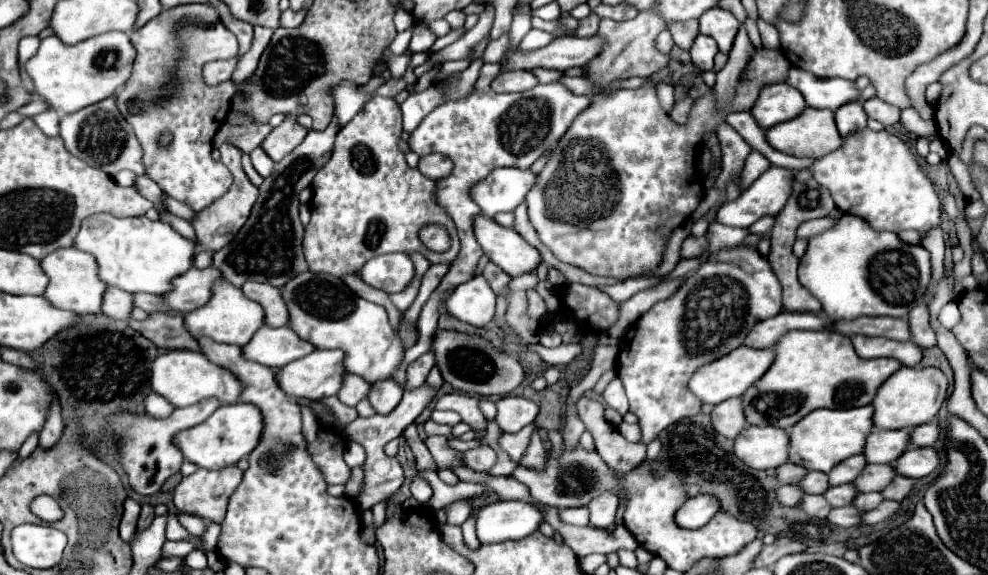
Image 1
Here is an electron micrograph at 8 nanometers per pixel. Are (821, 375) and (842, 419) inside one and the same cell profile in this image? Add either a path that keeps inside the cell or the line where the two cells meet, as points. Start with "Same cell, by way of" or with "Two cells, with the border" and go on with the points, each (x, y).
Two cells, with the border (789, 431), (798, 422), (801, 422), (802, 418), (805, 418), (817, 409), (839, 410), (871, 405)

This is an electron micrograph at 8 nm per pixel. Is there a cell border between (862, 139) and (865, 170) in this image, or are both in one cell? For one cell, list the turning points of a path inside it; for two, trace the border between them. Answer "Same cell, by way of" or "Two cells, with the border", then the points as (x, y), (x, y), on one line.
Same cell, by way of (869, 162)

